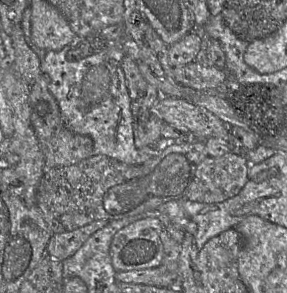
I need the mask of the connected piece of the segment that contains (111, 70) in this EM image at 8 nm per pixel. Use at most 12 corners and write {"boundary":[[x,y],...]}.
{"boundary":[[48,51],[41,70],[70,131],[93,155],[139,165],[124,51],[80,61]]}

